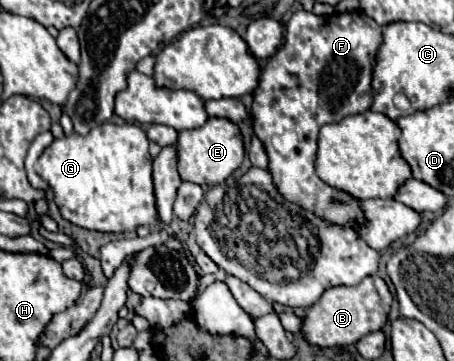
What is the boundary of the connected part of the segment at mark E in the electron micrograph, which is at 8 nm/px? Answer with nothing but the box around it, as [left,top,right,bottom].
[178,117,244,187]

